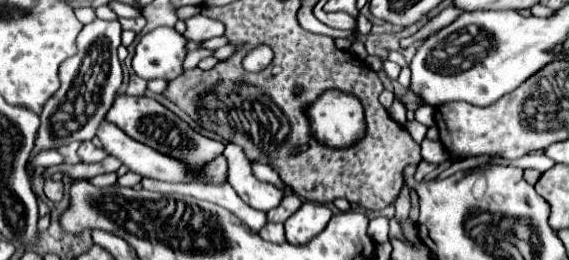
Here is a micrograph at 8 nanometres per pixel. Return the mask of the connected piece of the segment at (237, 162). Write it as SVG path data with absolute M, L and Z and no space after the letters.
M229 143L223 153L229 161L229 183L235 187L235 191L239 191L239 197L243 197L243 201L247 205L261 209L261 211L269 211L271 207L275 207L279 203L279 199L285 193L279 191L277 187L273 189L273 185L261 183L253 177L251 163L247 161L247 157L239 145Z

